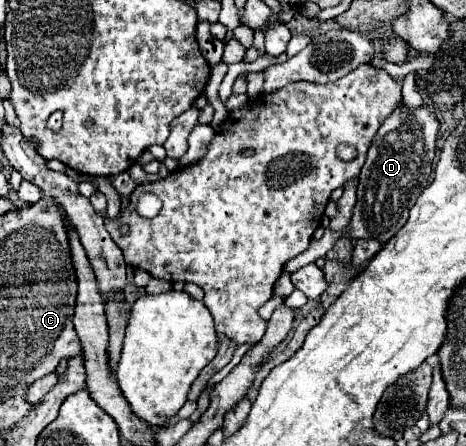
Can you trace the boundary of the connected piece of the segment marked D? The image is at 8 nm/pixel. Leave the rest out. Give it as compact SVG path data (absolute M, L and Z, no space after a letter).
M403 102L387 116L387 120L377 130L365 166L359 176L357 188L357 206L353 210L353 218L349 226L341 232L325 230L321 240L313 240L311 246L289 260L285 264L285 272L293 274L295 270L323 258L335 244L335 240L343 234L351 234L353 238L373 238L381 244L387 244L409 218L409 206L415 204L417 196L425 190L433 172L433 158L437 150L437 134L439 134L439 118L429 106L419 106L417 110L409 110Z

